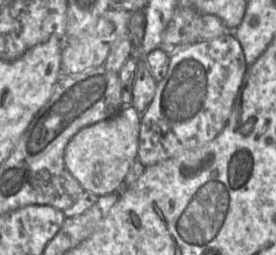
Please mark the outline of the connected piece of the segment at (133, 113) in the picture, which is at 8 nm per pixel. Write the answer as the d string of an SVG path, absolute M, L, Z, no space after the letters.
M126 105L113 117L82 128L71 138L64 161L84 191L101 197L124 189L126 174L137 159L140 123L141 114L132 105Z

